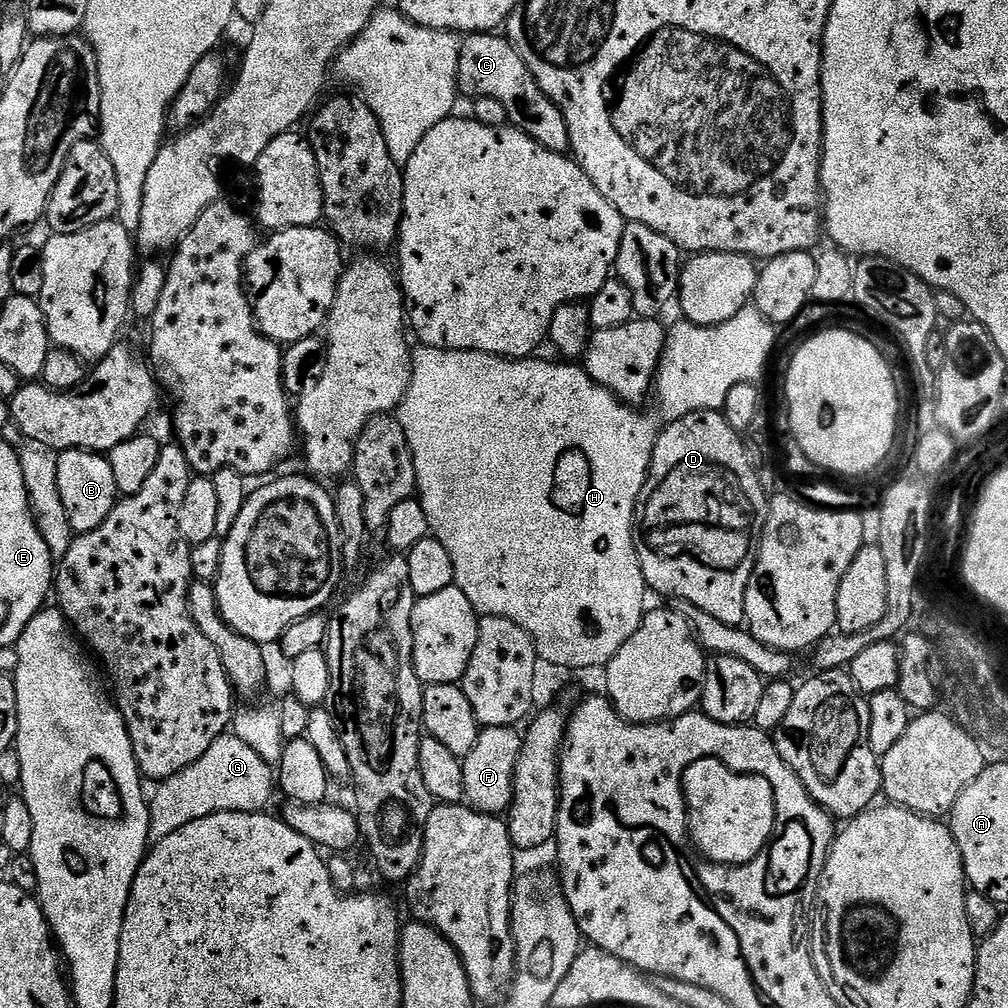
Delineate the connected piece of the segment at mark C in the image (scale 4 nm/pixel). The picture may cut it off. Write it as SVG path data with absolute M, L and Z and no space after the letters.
M468 34L463 37L458 62L458 88L468 98L494 98L506 106L508 124L525 132L551 152L567 153L572 147L562 110L538 86L534 74L522 62L518 50L500 34Z

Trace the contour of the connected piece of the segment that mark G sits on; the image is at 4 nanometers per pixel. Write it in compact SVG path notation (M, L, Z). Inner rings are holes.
M227 732L211 743L198 762L161 781L157 788L149 801L151 843L210 813L265 811L276 794L276 772L250 745L235 733Z

